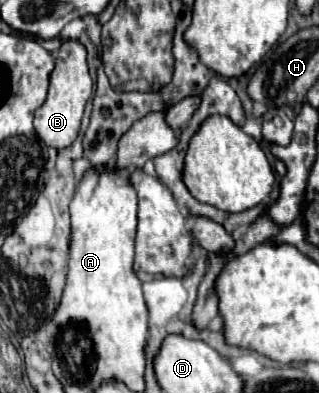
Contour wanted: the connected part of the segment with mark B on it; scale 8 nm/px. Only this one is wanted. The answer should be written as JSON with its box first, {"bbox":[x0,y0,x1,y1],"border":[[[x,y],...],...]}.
{"bbox":[35,41,93,151],"border":[[[79,41],[63,43],[61,49],[57,51],[55,59],[57,59],[57,63],[51,73],[47,101],[35,111],[35,131],[45,141],[47,147],[53,147],[59,151],[59,149],[69,147],[79,135],[85,105],[93,95],[93,79],[89,75],[85,47]]]}

